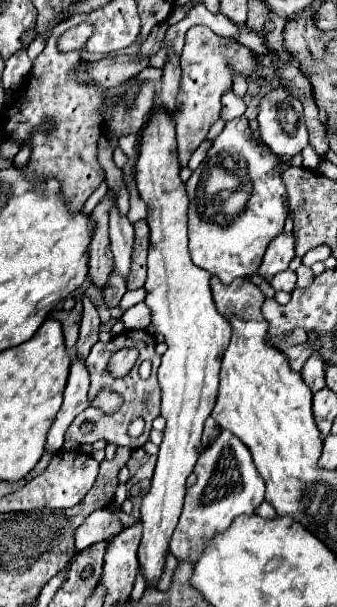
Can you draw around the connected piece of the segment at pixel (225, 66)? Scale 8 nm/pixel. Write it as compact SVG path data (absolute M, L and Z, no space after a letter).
M194 26L186 32L186 44L180 54L182 80L180 80L180 100L174 112L176 138L180 166L186 166L192 152L204 142L210 126L220 118L220 98L232 90L232 76L240 74L250 78L256 72L256 56L250 48L238 44L232 38L222 38L208 26Z

